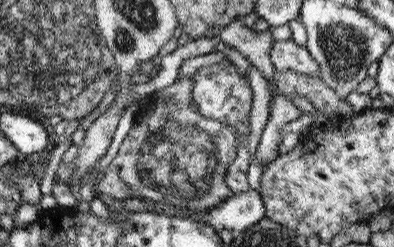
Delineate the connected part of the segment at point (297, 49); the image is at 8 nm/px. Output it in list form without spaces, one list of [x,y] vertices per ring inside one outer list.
[[[292,39],[275,41],[271,49],[271,63],[278,73],[292,70],[318,78],[321,76],[317,61],[304,46],[298,46]]]

